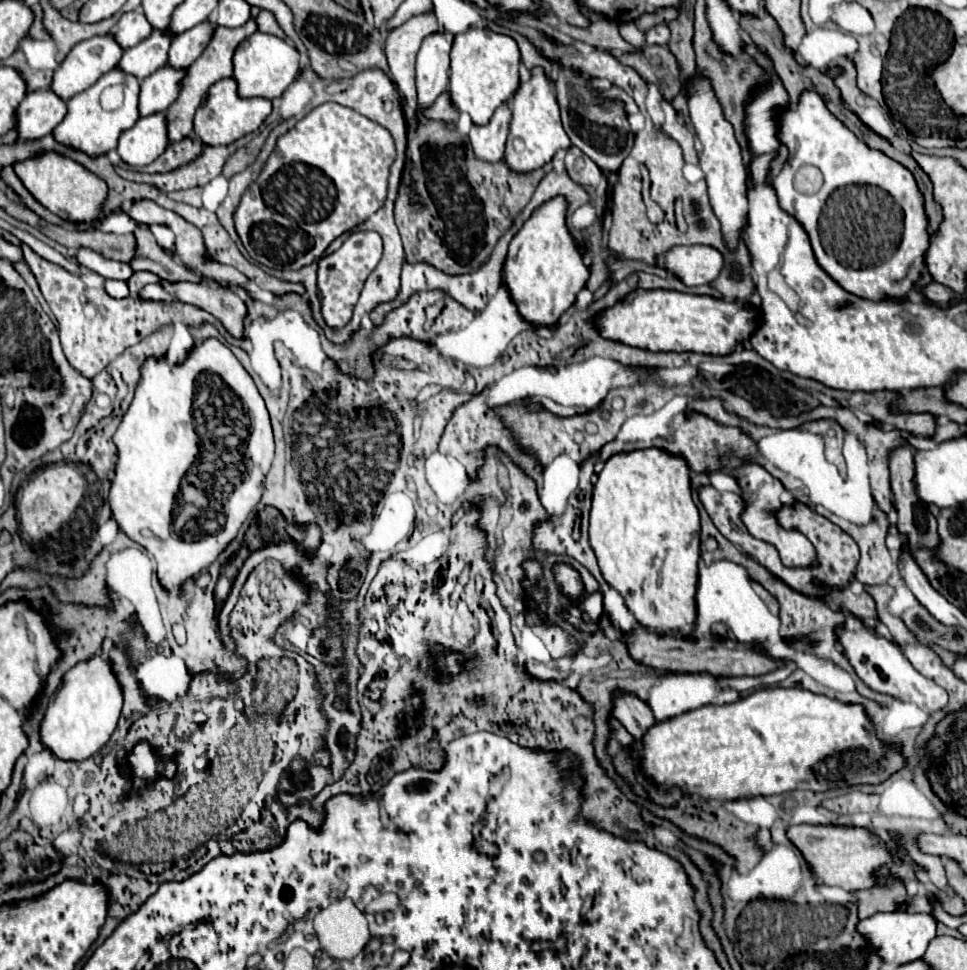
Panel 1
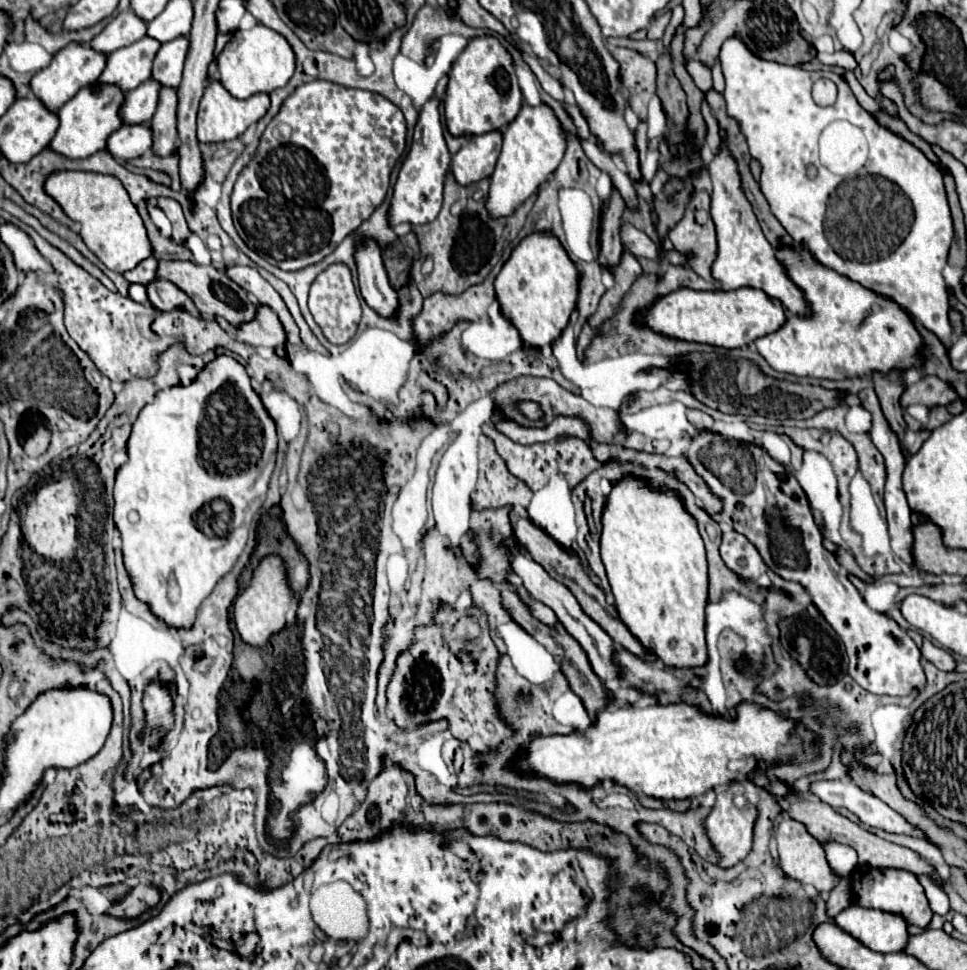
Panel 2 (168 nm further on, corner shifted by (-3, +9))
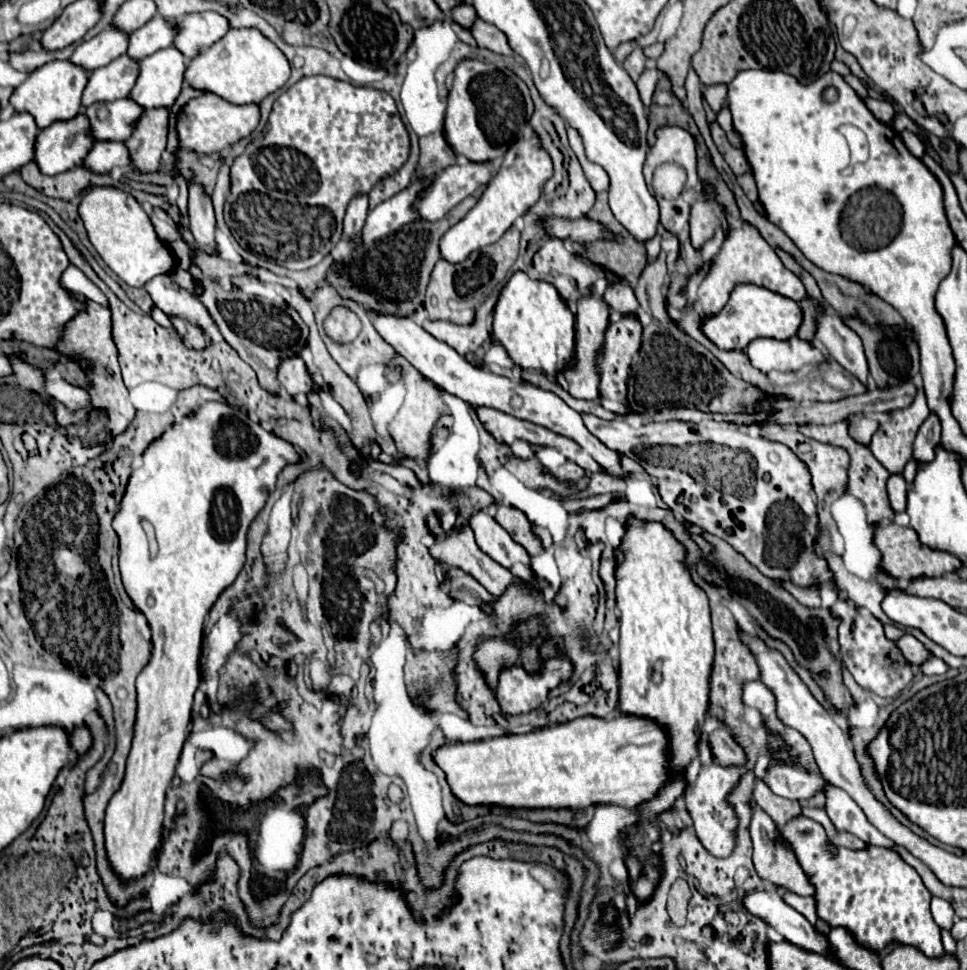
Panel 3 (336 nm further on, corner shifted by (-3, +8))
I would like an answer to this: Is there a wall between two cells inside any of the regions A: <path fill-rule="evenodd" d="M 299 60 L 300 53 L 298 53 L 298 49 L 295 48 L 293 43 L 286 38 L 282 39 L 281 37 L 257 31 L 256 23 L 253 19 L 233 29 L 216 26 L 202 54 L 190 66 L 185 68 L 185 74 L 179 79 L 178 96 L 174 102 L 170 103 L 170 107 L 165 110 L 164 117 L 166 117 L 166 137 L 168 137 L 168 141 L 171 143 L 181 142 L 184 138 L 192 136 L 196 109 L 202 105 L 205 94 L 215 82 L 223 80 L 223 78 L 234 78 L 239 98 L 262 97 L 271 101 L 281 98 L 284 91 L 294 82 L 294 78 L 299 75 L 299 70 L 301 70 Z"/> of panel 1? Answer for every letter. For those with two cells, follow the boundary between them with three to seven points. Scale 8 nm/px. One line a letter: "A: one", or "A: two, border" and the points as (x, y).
A: two, border (257, 31), (248, 35), (235, 48), (231, 58), (231, 76)

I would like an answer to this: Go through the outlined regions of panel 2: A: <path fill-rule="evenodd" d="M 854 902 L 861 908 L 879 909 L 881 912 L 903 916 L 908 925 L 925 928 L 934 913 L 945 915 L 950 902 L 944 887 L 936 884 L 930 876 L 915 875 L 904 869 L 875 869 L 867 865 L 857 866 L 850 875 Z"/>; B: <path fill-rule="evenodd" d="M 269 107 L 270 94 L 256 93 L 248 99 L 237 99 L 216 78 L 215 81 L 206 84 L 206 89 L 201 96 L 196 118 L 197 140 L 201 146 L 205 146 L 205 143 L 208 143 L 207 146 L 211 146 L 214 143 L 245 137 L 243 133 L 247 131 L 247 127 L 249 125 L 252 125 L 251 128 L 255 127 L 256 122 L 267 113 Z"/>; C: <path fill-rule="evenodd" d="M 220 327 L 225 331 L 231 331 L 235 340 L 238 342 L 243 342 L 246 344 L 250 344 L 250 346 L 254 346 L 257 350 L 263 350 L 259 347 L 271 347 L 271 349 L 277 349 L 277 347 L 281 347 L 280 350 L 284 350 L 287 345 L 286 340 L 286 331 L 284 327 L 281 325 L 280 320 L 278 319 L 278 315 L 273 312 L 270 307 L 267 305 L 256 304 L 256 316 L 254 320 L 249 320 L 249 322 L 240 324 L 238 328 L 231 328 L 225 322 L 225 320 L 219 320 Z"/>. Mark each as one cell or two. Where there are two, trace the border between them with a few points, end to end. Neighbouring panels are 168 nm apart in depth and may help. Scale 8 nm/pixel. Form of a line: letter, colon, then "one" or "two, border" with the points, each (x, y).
A: two, border (916, 875), (928, 905), (934, 912)
B: one
C: one

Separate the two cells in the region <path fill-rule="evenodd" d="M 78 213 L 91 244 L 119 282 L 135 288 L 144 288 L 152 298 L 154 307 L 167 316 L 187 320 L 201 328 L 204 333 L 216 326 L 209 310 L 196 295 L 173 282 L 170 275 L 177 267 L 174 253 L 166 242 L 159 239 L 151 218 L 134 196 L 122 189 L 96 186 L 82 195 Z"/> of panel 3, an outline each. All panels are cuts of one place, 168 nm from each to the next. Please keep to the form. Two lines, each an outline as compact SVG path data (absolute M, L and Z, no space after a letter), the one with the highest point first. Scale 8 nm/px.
M109 186L91 188L79 200L78 213L91 244L119 282L144 288L146 282L160 274L171 275L177 267L173 251L159 239L141 203L124 190Z
M160 274L150 282L146 282L144 289L152 298L154 307L159 308L167 316L183 318L201 328L204 333L216 326L206 306L196 298L194 293L173 282L170 275Z

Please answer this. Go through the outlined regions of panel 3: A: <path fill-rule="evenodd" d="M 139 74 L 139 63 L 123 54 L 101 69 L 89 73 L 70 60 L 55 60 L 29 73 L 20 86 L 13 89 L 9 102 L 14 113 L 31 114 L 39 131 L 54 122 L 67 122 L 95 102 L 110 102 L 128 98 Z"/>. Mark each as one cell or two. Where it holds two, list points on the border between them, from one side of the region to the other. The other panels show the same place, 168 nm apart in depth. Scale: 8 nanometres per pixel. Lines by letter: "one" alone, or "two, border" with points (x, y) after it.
A: two, border (90, 73), (81, 93), (81, 103), (84, 106)

